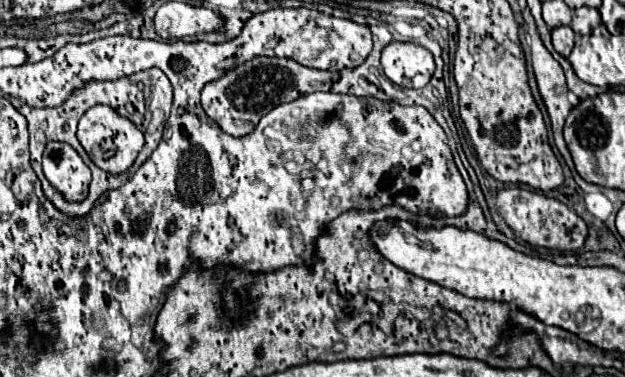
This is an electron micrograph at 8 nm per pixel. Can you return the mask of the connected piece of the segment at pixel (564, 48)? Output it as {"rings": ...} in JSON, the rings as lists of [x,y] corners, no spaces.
{"rings":[[[557,27],[553,31],[553,47],[557,53],[561,53],[563,57],[569,57],[571,49],[573,49],[573,29],[571,27]]]}

